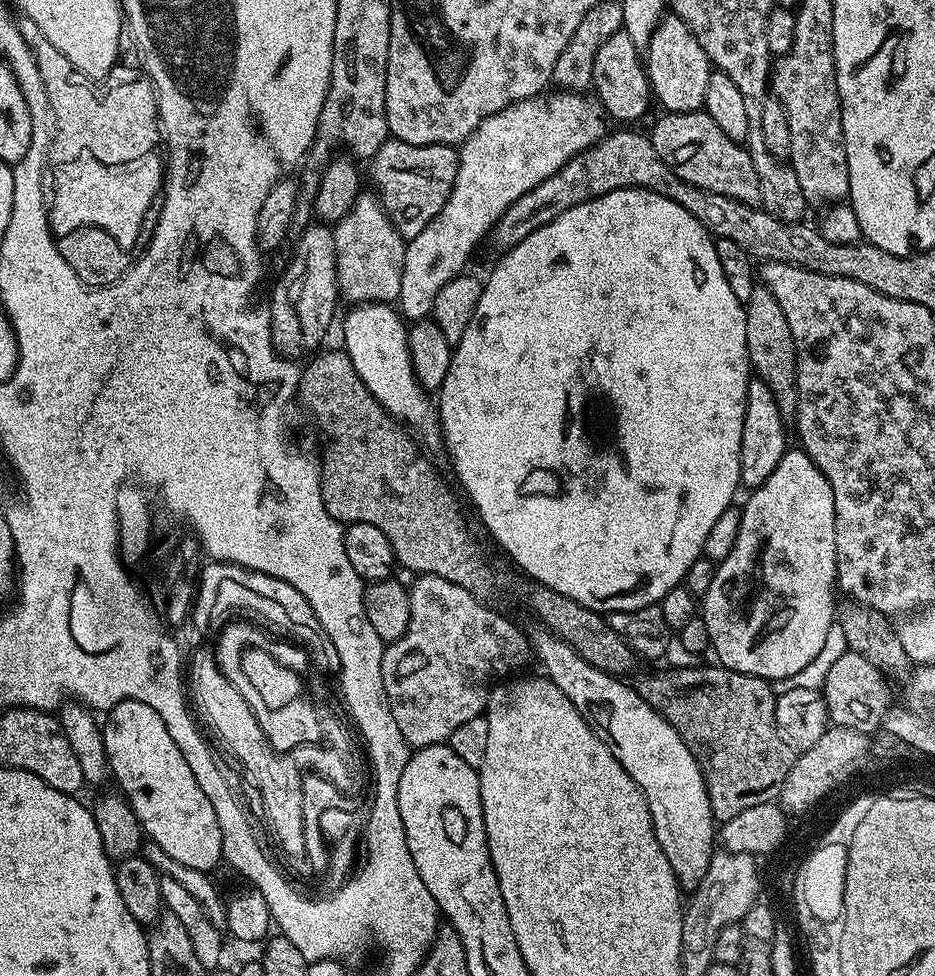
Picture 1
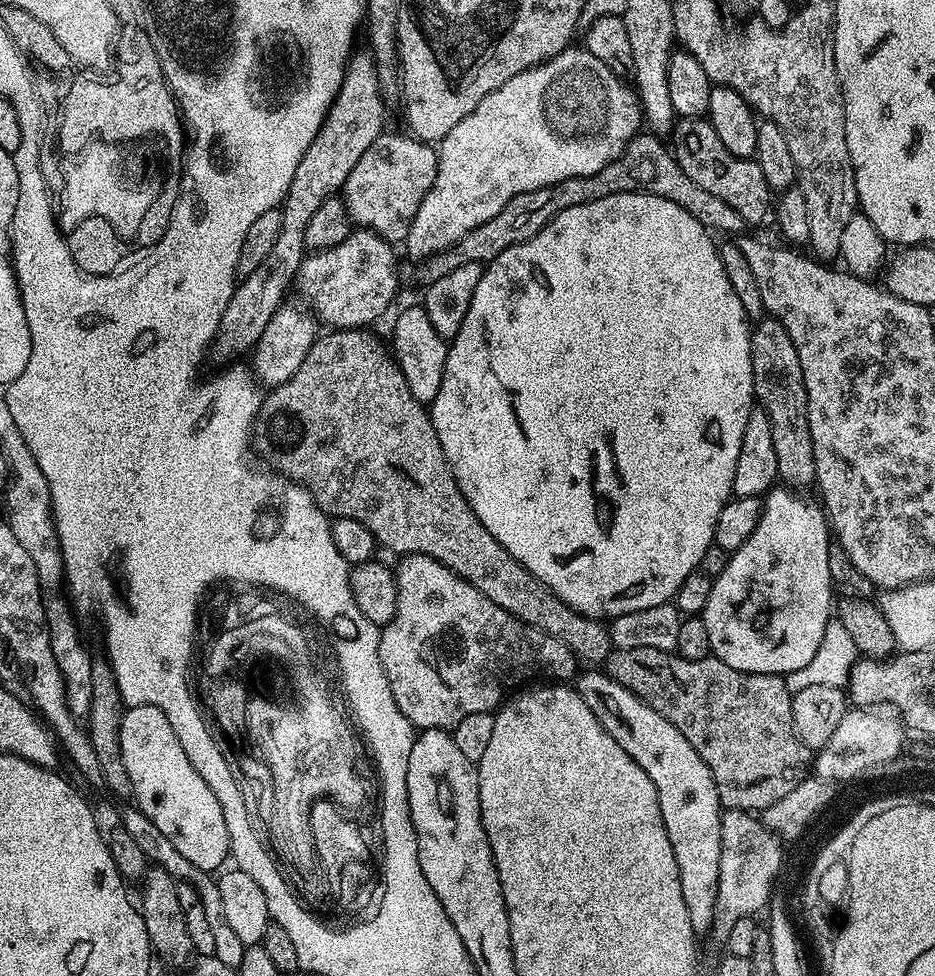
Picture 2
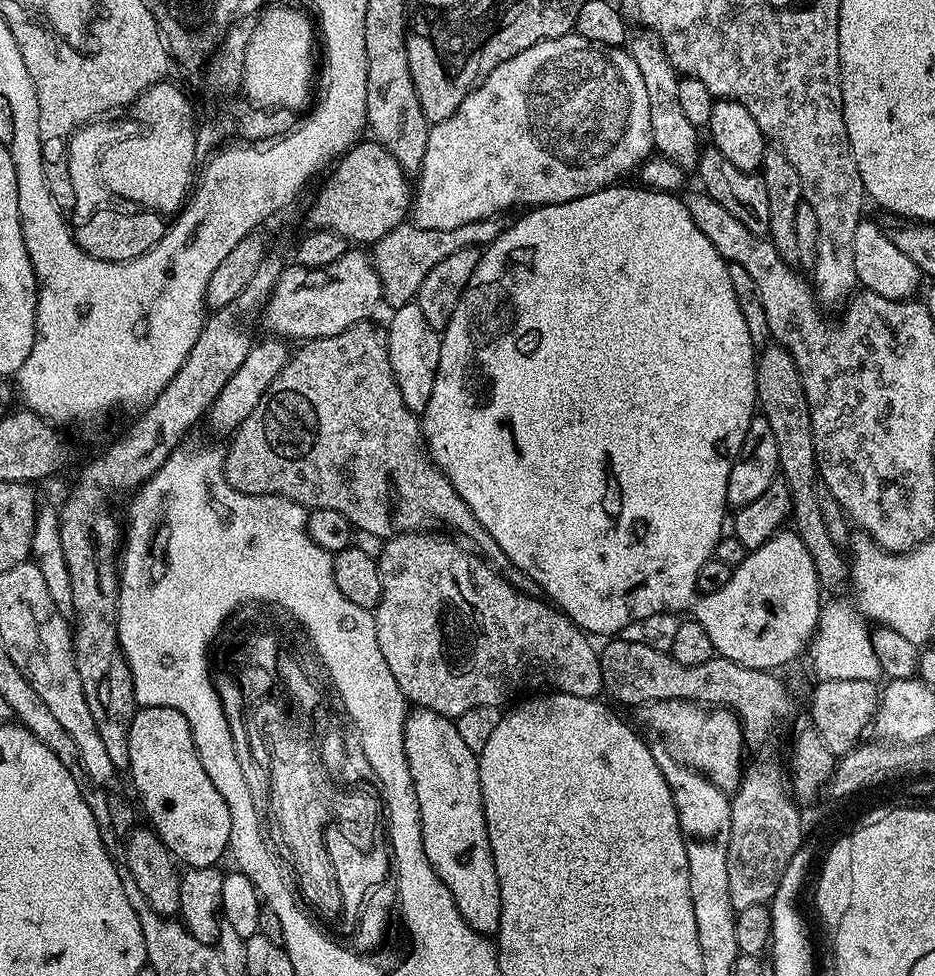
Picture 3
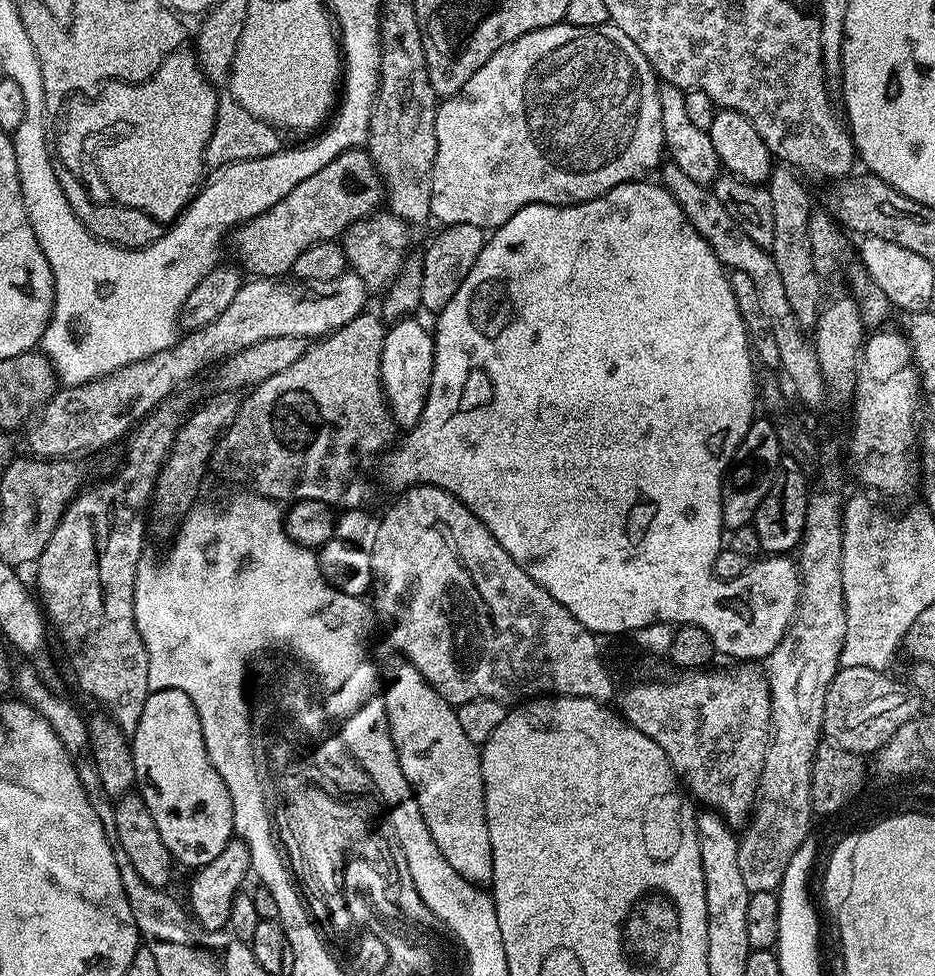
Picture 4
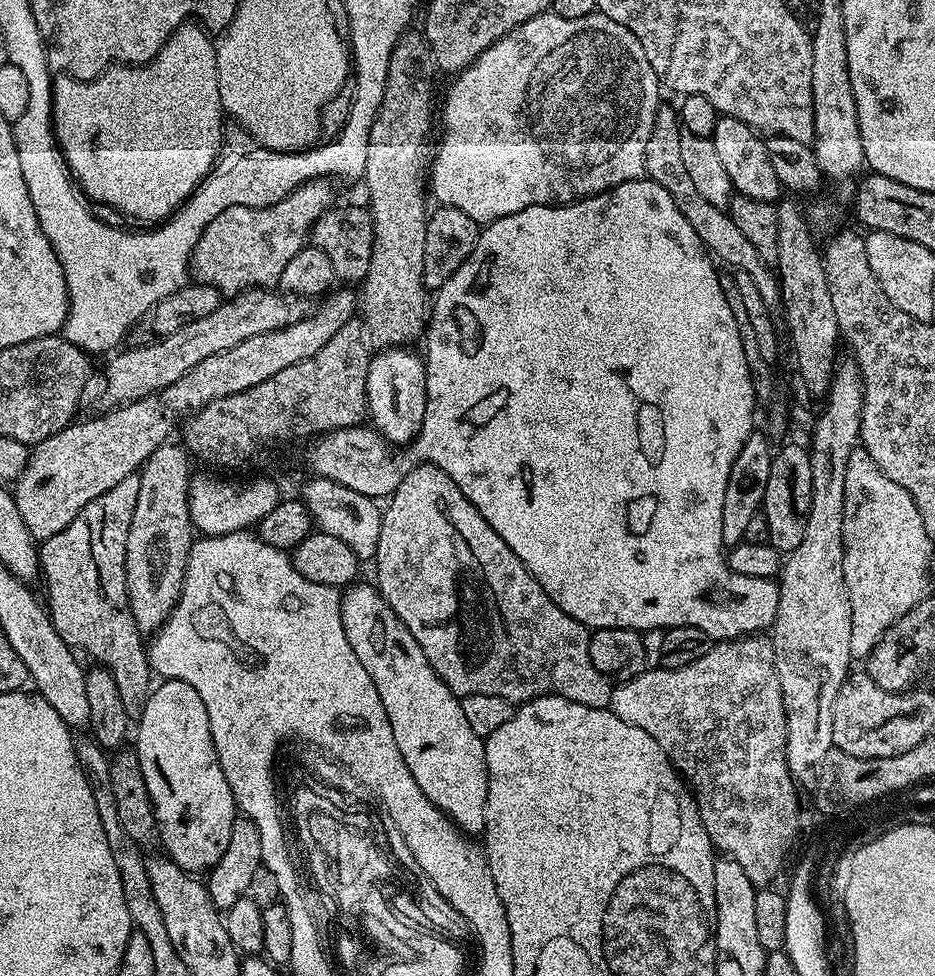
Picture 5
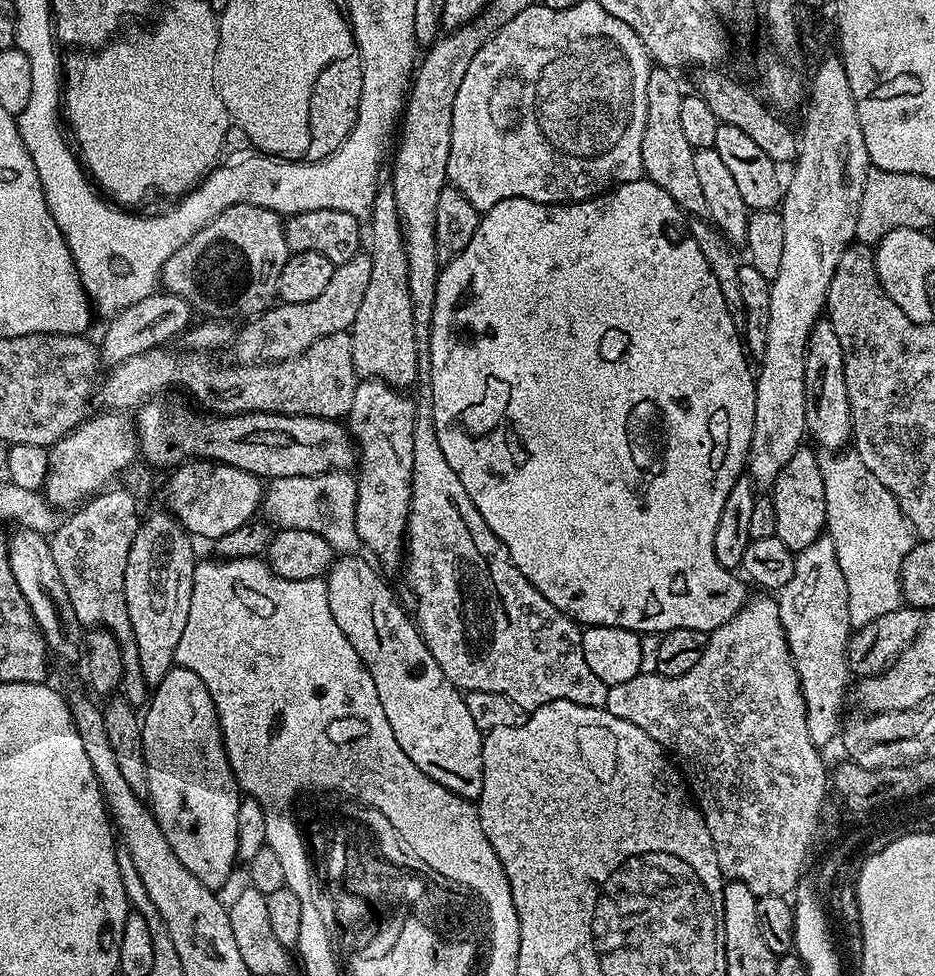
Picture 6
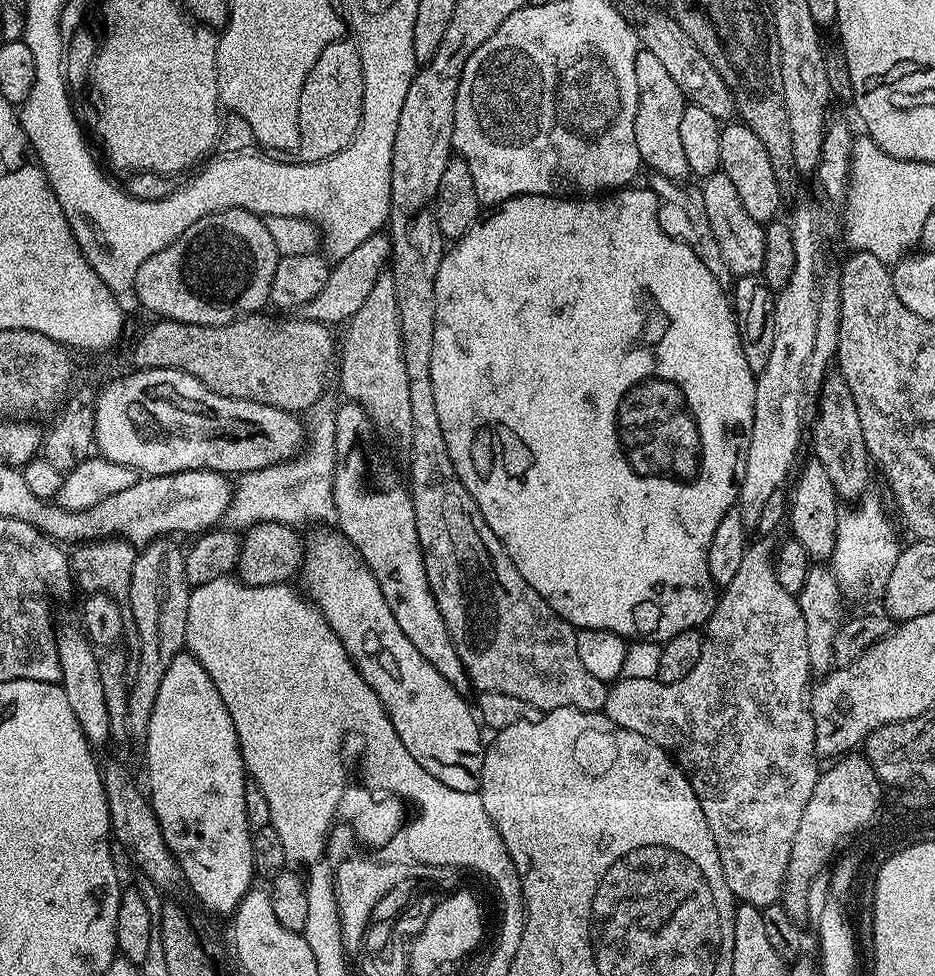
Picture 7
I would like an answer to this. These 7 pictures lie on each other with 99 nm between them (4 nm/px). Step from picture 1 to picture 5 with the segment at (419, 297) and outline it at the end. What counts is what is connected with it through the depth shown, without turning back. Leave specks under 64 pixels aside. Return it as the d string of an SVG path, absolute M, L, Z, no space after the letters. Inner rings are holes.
M554 11L543 12L534 18L530 18L526 22L522 22L518 26L514 26L502 38L498 38L498 42L494 42L483 54L475 60L469 68L464 69L455 77L456 80L452 84L452 89L448 92L448 97L444 100L444 133L440 136L440 149L435 149L434 159L430 164L430 192L436 195L436 204L445 208L453 208L454 210L462 210L462 214L466 214L470 218L474 218L474 222L481 226L492 224L498 218L506 218L510 214L518 214L518 210L526 210L526 206L538 206L539 204L574 204L577 200L584 200L587 196L597 196L600 192L606 192L616 188L622 182L627 180L638 180L645 175L644 163L646 162L646 142L650 142L652 131L654 130L654 118L656 117L656 109L661 107L660 92L662 93L662 85L656 79L654 70L650 66L650 62L646 62L646 54L642 50L642 42L638 42L638 38L634 38L634 34L630 34L630 30L626 30L626 26L622 26L618 22L614 22L610 18L600 15L594 11L589 16L582 18L562 18Z

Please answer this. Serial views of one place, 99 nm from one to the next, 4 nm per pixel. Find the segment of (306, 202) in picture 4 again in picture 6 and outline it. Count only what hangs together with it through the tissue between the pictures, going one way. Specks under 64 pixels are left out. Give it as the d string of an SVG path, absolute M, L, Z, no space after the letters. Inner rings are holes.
M235 204L166 258L160 283L163 291L186 298L193 313L201 317L229 322L235 321L235 316L255 318L273 307L278 274L282 274L289 255L281 213L253 204Z

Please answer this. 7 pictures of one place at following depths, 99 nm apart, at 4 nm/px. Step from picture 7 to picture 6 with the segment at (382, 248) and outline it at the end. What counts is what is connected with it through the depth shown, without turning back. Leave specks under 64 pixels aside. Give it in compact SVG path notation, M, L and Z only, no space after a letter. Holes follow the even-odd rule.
M357 254L350 262L336 265L330 283L322 289L318 298L310 302L297 304L277 303L259 316L249 319L244 329L234 336L234 349L241 365L276 364L279 360L289 360L308 349L318 338L330 334L348 332L354 318L358 314L358 306L362 306L362 294L366 294L366 286L370 286L370 266L372 257L368 254Z

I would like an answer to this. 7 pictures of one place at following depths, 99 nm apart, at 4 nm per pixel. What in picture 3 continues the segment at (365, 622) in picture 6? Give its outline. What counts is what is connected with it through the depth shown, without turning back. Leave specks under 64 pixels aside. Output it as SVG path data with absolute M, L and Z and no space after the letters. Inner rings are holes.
M419 706L405 715L404 749L420 811L426 858L450 890L464 921L481 934L499 933L500 887L484 817L477 753L462 742L462 734L449 717Z

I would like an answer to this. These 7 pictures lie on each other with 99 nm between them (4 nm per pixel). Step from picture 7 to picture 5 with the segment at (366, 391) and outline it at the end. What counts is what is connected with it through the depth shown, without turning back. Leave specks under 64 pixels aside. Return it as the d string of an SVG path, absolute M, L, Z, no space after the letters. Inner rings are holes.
M409 30L404 32L398 38L394 46L394 54L390 54L390 70L386 70L386 90L382 94L382 106L378 106L378 114L374 118L374 126L370 130L370 150L366 150L366 170L362 177L362 184L368 187L368 201L366 207L372 214L372 225L374 226L374 250L370 258L370 270L362 282L364 296L362 292L362 319L365 326L370 330L370 338L377 349L402 348L412 346L416 339L423 337L426 332L426 300L424 304L424 295L426 289L424 286L424 255L426 254L426 226L430 215L430 207L424 201L424 192L426 196L426 169L430 164L430 148L428 152L428 135L432 132L432 83L438 77L436 59L432 56L432 51L428 45L428 39L424 37L423 31Z

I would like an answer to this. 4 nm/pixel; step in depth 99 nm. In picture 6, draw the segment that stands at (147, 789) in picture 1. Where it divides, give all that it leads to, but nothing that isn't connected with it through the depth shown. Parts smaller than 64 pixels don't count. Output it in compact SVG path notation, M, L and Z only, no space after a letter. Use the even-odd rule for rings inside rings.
M174 666L166 674L166 678L155 685L143 713L142 723L144 757L148 771L146 800L154 818L158 826L162 826L162 834L166 834L170 850L178 854L178 862L182 862L182 866L186 866L186 870L190 870L190 874L194 874L198 882L202 882L207 888L220 890L231 878L232 867L238 864L238 806L242 793L226 758L224 735L218 722L214 698L210 698L210 690L206 690L206 682L202 682L202 678L194 674L194 670Z

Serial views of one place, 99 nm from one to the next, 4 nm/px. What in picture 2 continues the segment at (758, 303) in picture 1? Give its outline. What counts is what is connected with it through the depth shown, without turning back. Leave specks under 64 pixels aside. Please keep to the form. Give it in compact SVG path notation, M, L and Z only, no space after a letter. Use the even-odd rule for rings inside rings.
M766 316L752 328L751 374L755 399L770 420L774 452L777 455L777 477L789 487L811 487L816 481L813 443L810 435L809 402L798 352L786 328L776 319Z

